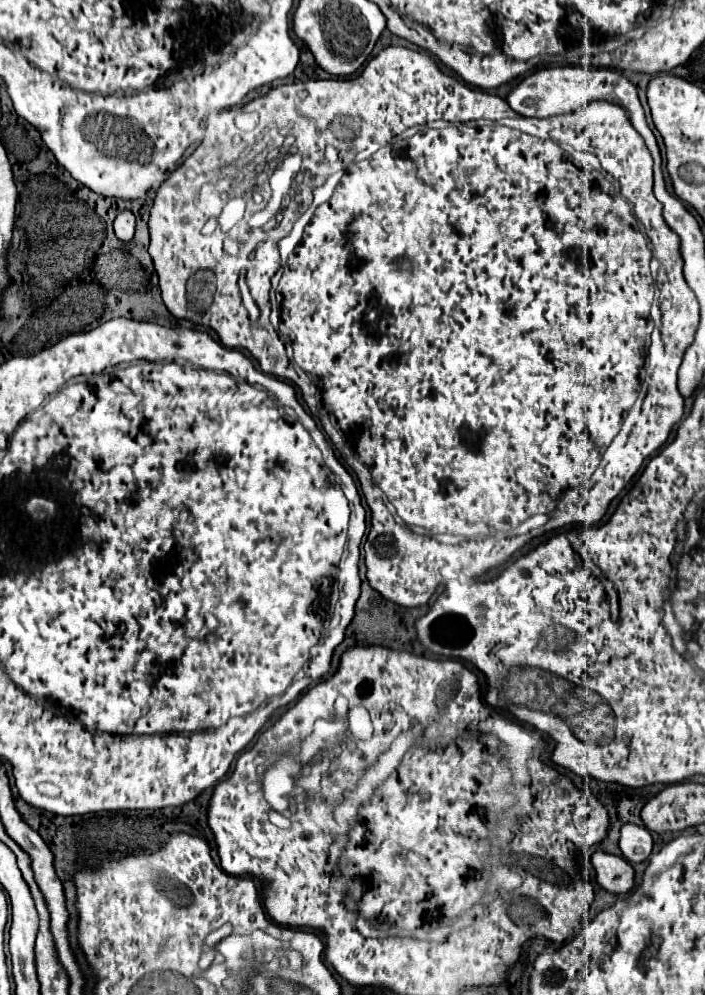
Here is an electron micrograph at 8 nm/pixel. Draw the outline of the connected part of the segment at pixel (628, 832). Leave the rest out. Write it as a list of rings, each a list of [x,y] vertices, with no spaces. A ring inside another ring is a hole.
[[[625,824],[621,828],[619,848],[629,862],[645,862],[651,856],[653,840],[645,828],[635,824]]]

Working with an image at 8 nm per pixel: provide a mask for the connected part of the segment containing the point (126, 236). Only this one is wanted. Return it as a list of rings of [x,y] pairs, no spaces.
[[[125,210],[125,212],[119,212],[117,218],[115,218],[115,236],[121,240],[121,242],[129,242],[135,234],[135,216],[133,212]]]

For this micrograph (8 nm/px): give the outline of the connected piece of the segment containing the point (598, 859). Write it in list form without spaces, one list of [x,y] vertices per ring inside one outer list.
[[[595,852],[591,862],[595,866],[599,886],[605,888],[607,892],[627,894],[635,886],[635,870],[625,858],[605,852]]]

